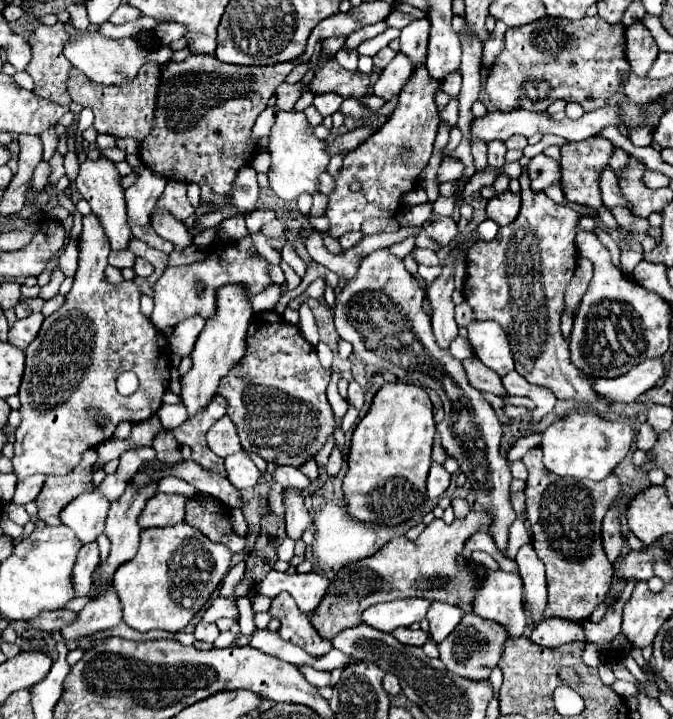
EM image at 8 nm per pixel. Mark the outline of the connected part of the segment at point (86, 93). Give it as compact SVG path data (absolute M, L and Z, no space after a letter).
M148 62L140 68L136 78L122 86L100 86L92 84L78 68L72 68L68 78L68 92L72 102L78 102L84 108L94 112L94 128L100 134L112 134L116 138L136 138L142 142L148 132L152 132L154 110L156 110L156 92L160 86L160 64Z

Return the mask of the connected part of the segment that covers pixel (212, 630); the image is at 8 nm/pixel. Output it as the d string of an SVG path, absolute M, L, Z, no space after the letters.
M200 622L194 630L194 638L202 640L202 642L214 642L218 638L218 628L216 624L208 624L208 622Z

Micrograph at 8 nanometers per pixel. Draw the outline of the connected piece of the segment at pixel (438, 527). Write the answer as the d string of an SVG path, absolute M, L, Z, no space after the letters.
M470 512L466 518L456 518L452 524L444 524L444 520L432 520L416 540L394 538L368 560L358 560L356 564L344 566L332 578L320 606L312 612L312 626L316 632L320 632L320 636L324 636L324 640L332 640L336 632L362 624L360 614L372 604L408 596L420 596L448 604L458 602L460 608L470 614L478 574L472 570L460 570L456 566L456 556L462 554L464 542L474 532L488 532L488 526L490 516L486 512Z

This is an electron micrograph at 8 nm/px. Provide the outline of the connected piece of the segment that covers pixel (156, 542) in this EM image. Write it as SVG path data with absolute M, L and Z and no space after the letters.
M180 522L172 528L148 528L140 534L140 548L134 560L124 562L114 576L114 588L120 596L124 622L138 632L148 630L166 630L166 632L180 632L192 620L192 616L208 602L210 594L218 588L222 578L230 566L230 550L222 542L212 542L204 536L198 528L190 528L188 524Z

